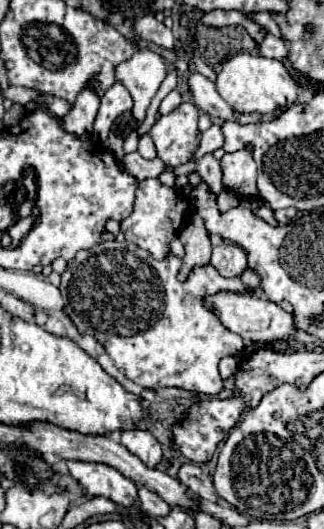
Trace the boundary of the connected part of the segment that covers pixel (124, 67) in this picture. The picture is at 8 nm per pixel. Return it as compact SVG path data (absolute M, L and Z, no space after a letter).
M135 49L133 57L129 57L127 61L123 61L115 67L115 79L127 87L127 91L131 93L131 97L135 101L133 119L137 125L125 139L123 149L126 154L137 151L137 139L139 139L137 129L145 121L147 107L149 107L153 95L157 93L159 85L163 83L165 75L167 75L167 71L165 71L163 57L151 49Z

